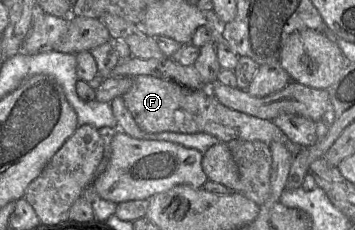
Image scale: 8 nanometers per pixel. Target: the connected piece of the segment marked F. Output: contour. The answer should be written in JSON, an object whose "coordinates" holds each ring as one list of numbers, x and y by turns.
{"coordinates":[[139,75,133,78,132,86,122,97,137,125,145,132,203,132,226,143,231,140,261,141,268,145,272,142,279,142,285,145,293,155,302,149,294,144,271,120,260,119,226,107,217,100,207,86,204,86,203,89,190,89,171,80]]}

